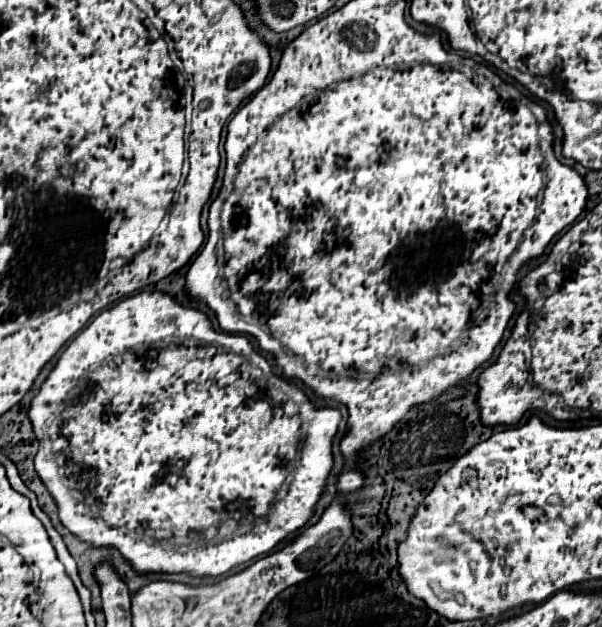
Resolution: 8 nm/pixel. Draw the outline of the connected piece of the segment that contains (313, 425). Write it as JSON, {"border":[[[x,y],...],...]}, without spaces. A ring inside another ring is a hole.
{"border":[[[161,292],[135,294],[131,298],[117,302],[113,308],[101,312],[85,330],[81,330],[71,340],[71,344],[67,346],[67,350],[59,358],[57,368],[49,374],[49,378],[43,382],[39,394],[33,398],[31,408],[29,408],[29,418],[33,422],[33,430],[35,430],[37,438],[41,442],[39,452],[35,456],[35,470],[41,476],[41,480],[45,482],[45,486],[49,488],[51,496],[55,498],[63,526],[69,532],[73,532],[75,536],[79,536],[83,542],[93,544],[93,547],[119,548],[123,558],[129,560],[137,572],[141,572],[141,574],[189,572],[193,576],[225,574],[241,562],[247,562],[255,556],[271,552],[283,538],[287,538],[289,534],[295,534],[299,528],[303,528],[311,510],[313,510],[313,504],[317,504],[317,500],[325,488],[325,478],[333,466],[331,442],[333,442],[333,436],[337,434],[337,426],[341,420],[339,410],[313,408],[313,404],[307,400],[307,396],[297,386],[287,388],[287,394],[285,394],[283,390],[279,390],[277,384],[279,384],[279,376],[269,366],[269,362],[259,352],[255,352],[255,348],[249,344],[249,340],[245,336],[215,332],[203,312],[189,308],[189,306],[181,306],[167,294],[161,294]],[[229,503],[234,505],[233,510],[230,507],[229,516],[219,526],[221,520],[225,518],[225,506]],[[121,528],[127,528],[129,532],[121,530]],[[139,530],[143,532],[143,536],[151,536],[151,538],[139,538],[137,536]],[[191,530],[206,530],[202,541],[196,543],[193,540],[187,544],[189,542],[187,534]],[[171,536],[177,538],[177,546],[173,544]]]}

